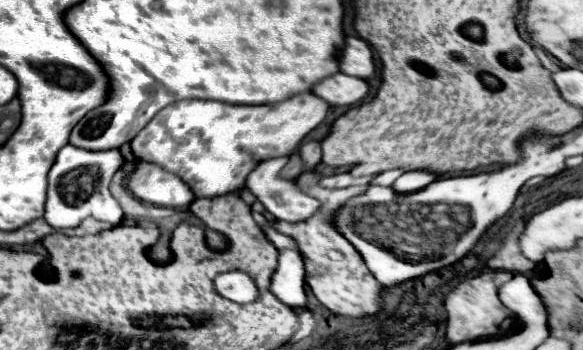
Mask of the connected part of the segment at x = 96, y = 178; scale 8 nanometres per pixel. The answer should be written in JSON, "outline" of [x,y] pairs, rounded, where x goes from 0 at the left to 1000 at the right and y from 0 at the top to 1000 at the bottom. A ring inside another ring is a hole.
{"outline":[[[113,411],[93,463],[93,480],[82,497],[82,571],[79,571],[79,611],[75,629],[93,657],[113,657],[113,651],[134,651],[137,634],[151,617],[161,617],[165,629],[189,634],[192,646],[206,640],[209,600],[202,577],[189,560],[189,514],[196,491],[213,463],[206,429],[185,429],[185,434],[151,434],[141,423],[127,423],[123,411]]]}

